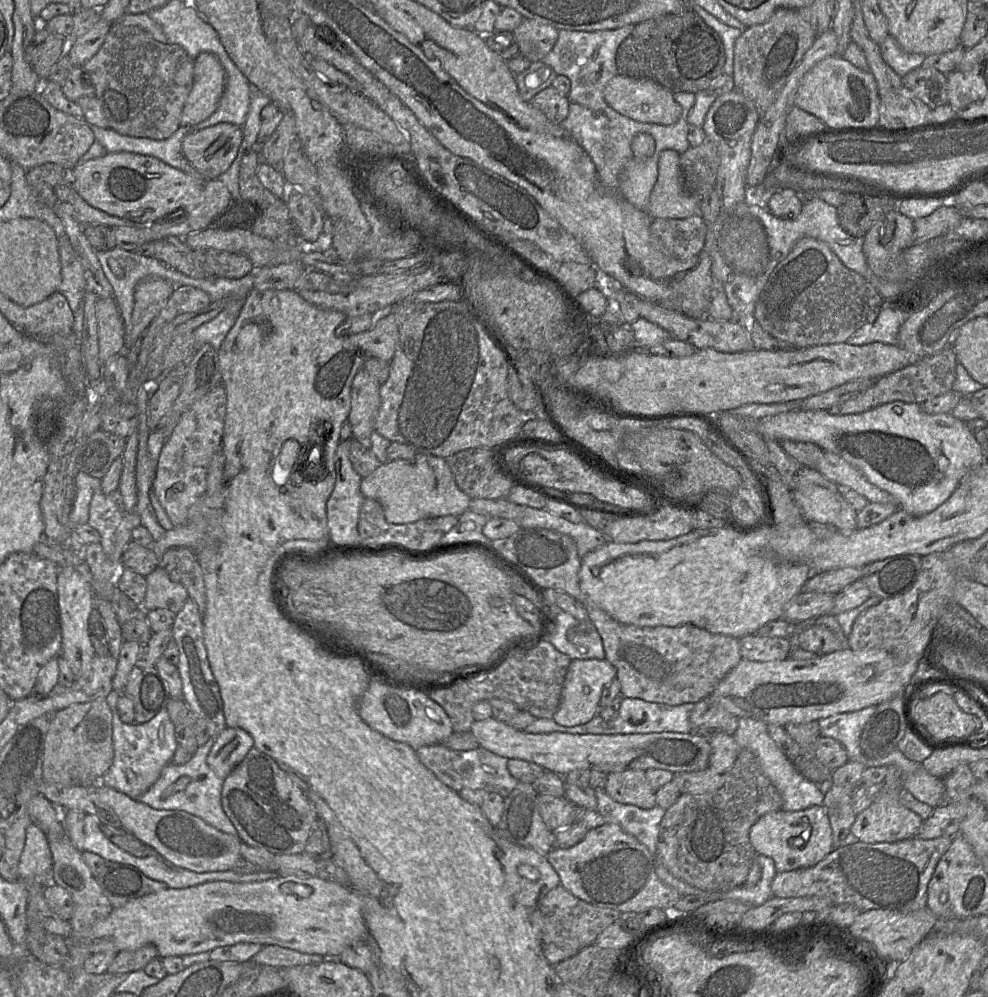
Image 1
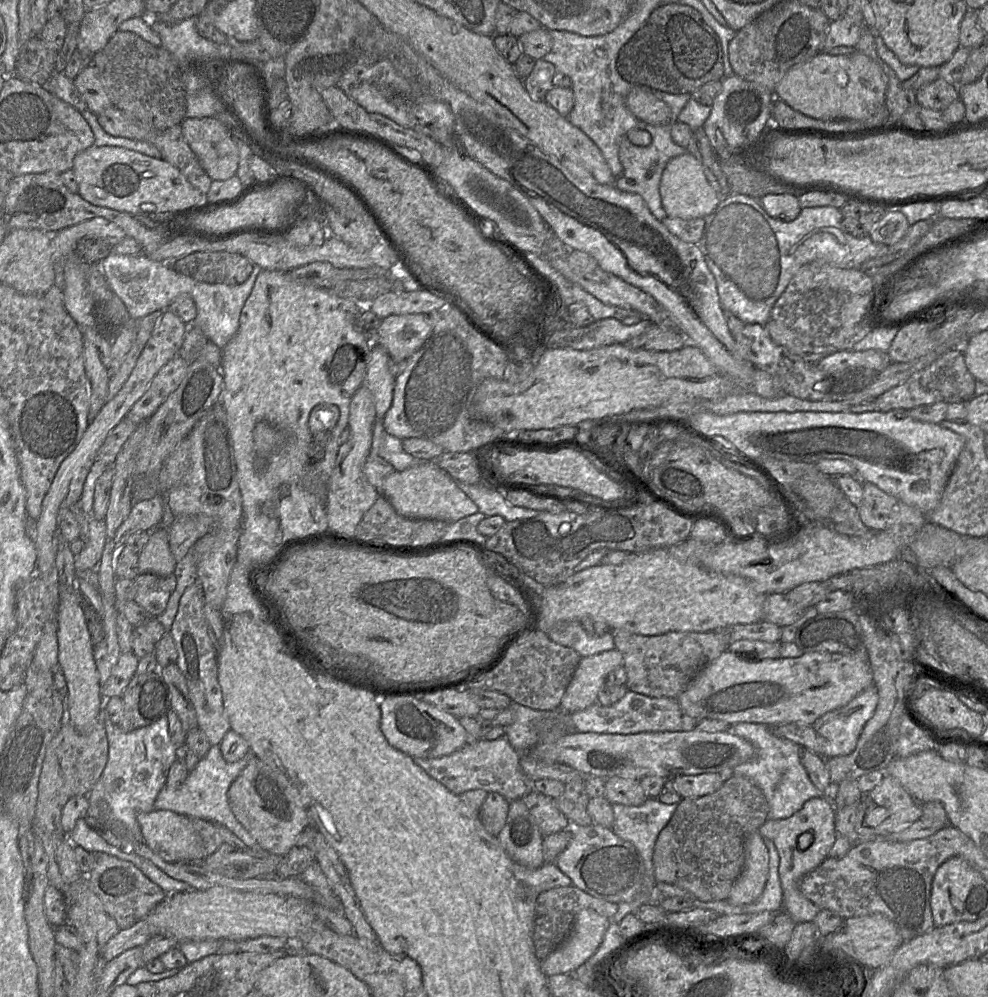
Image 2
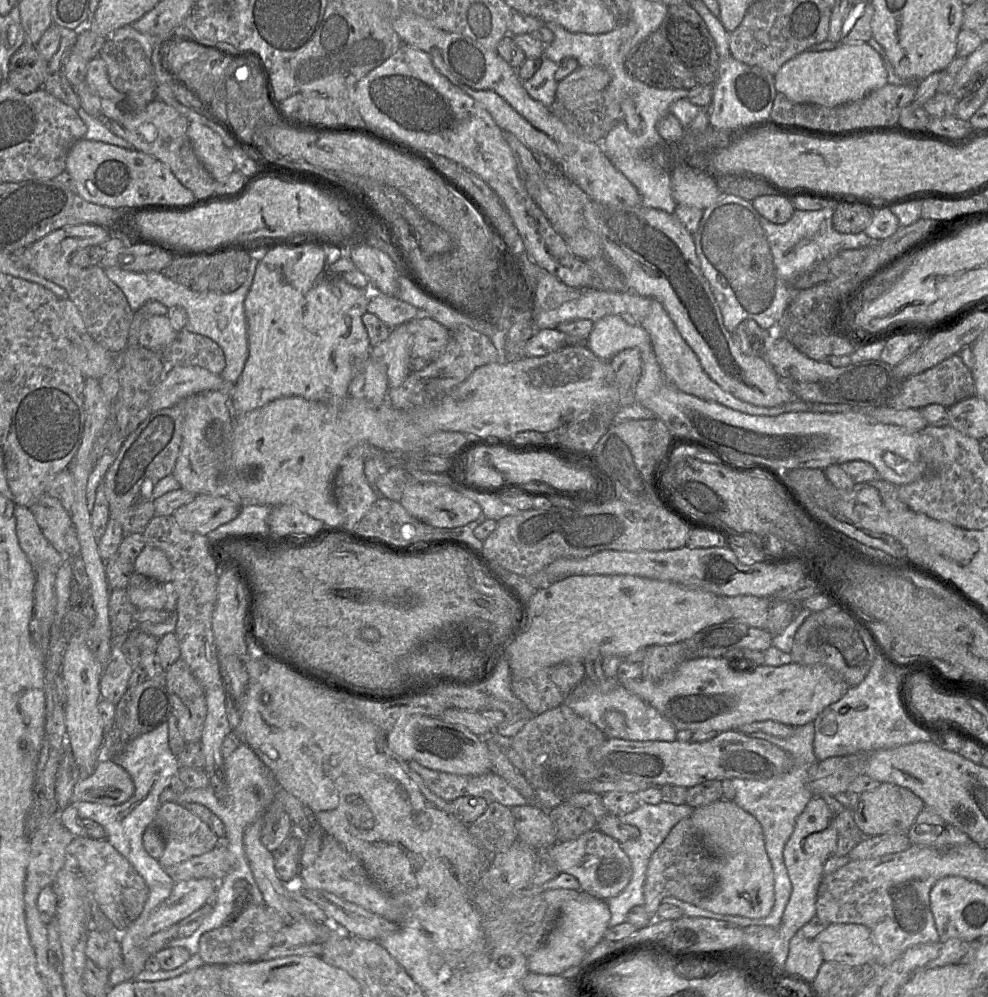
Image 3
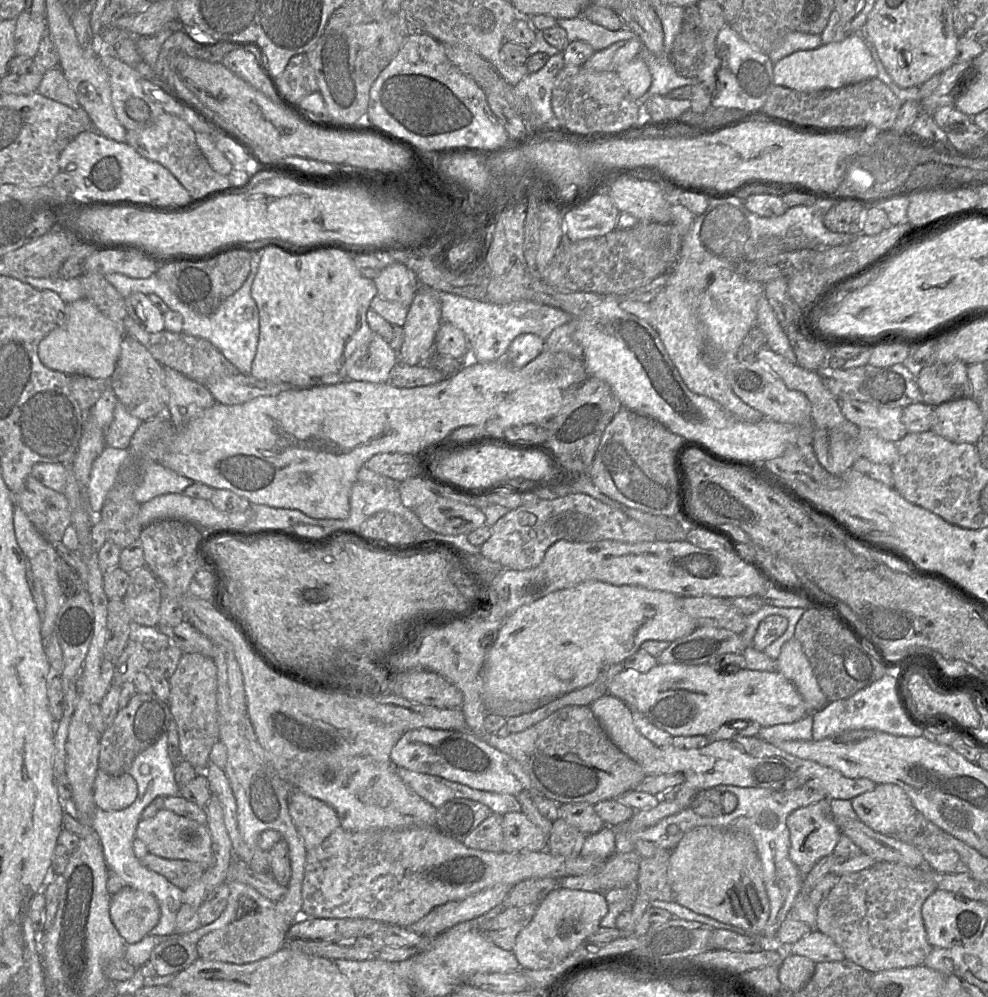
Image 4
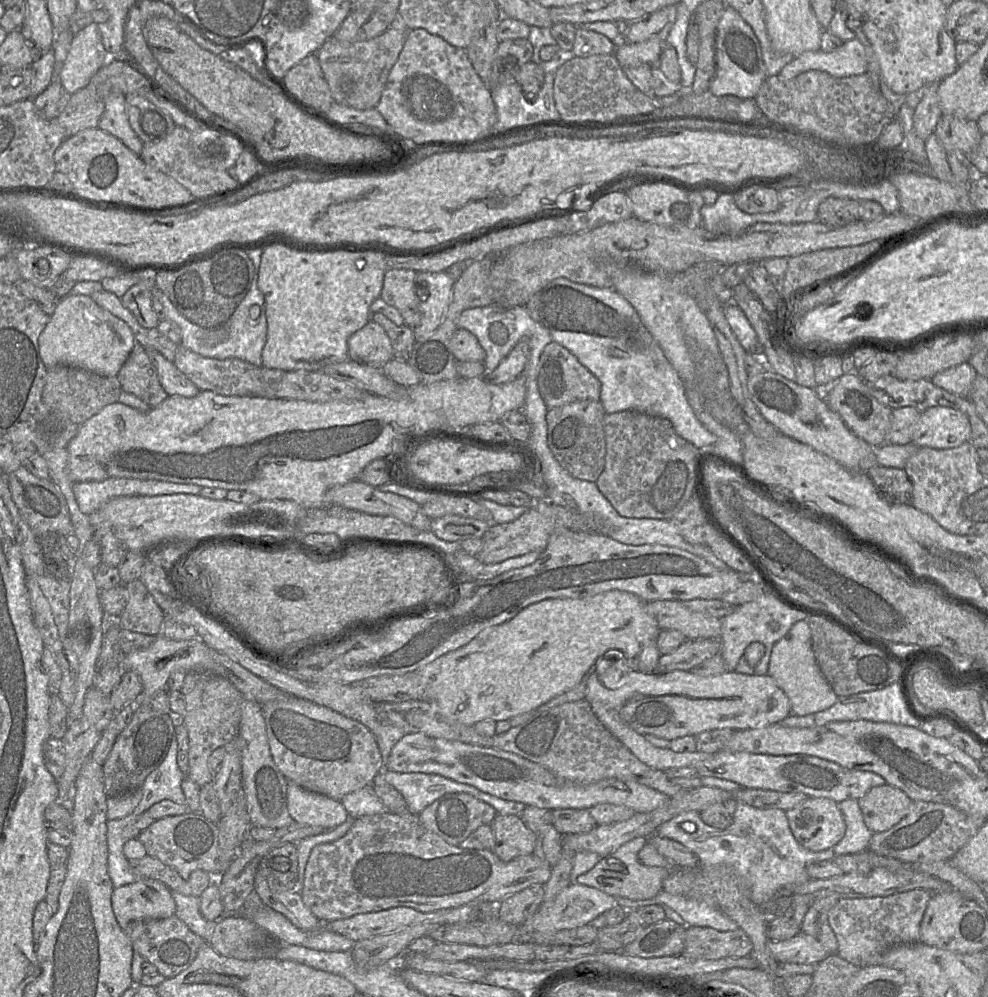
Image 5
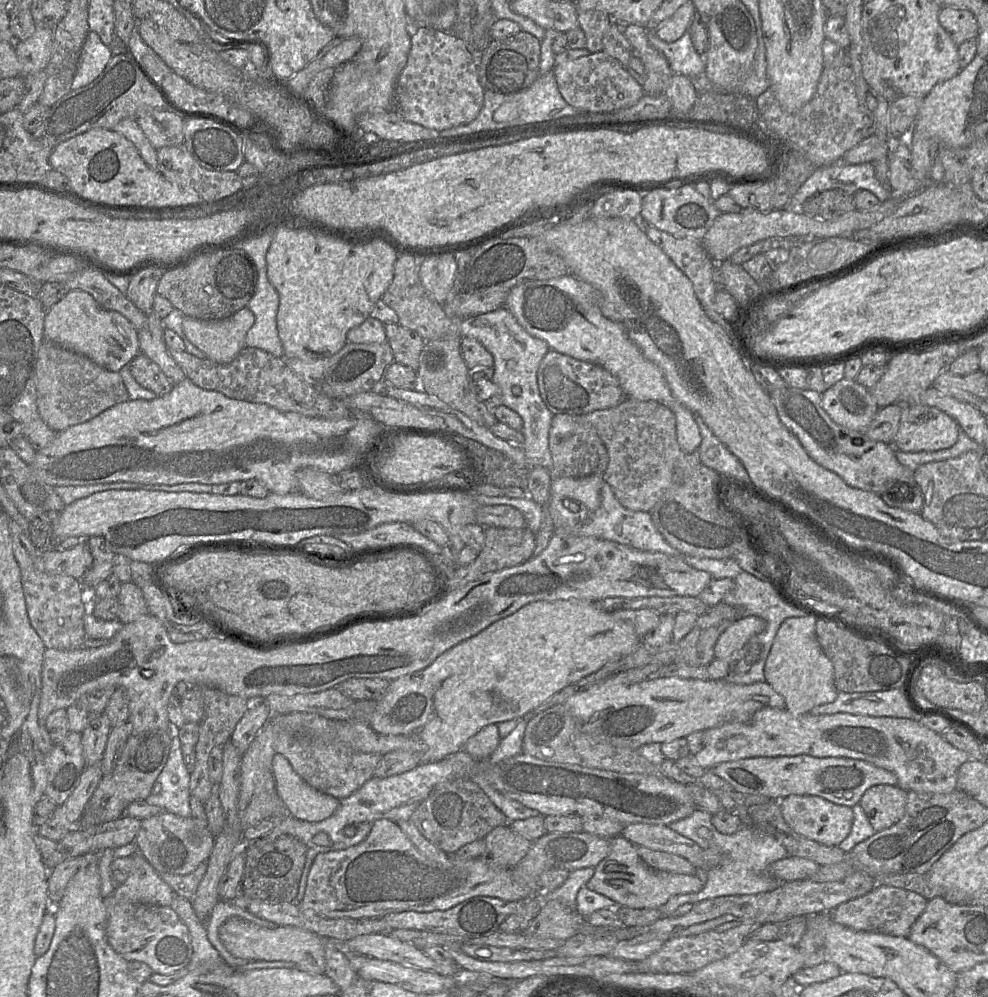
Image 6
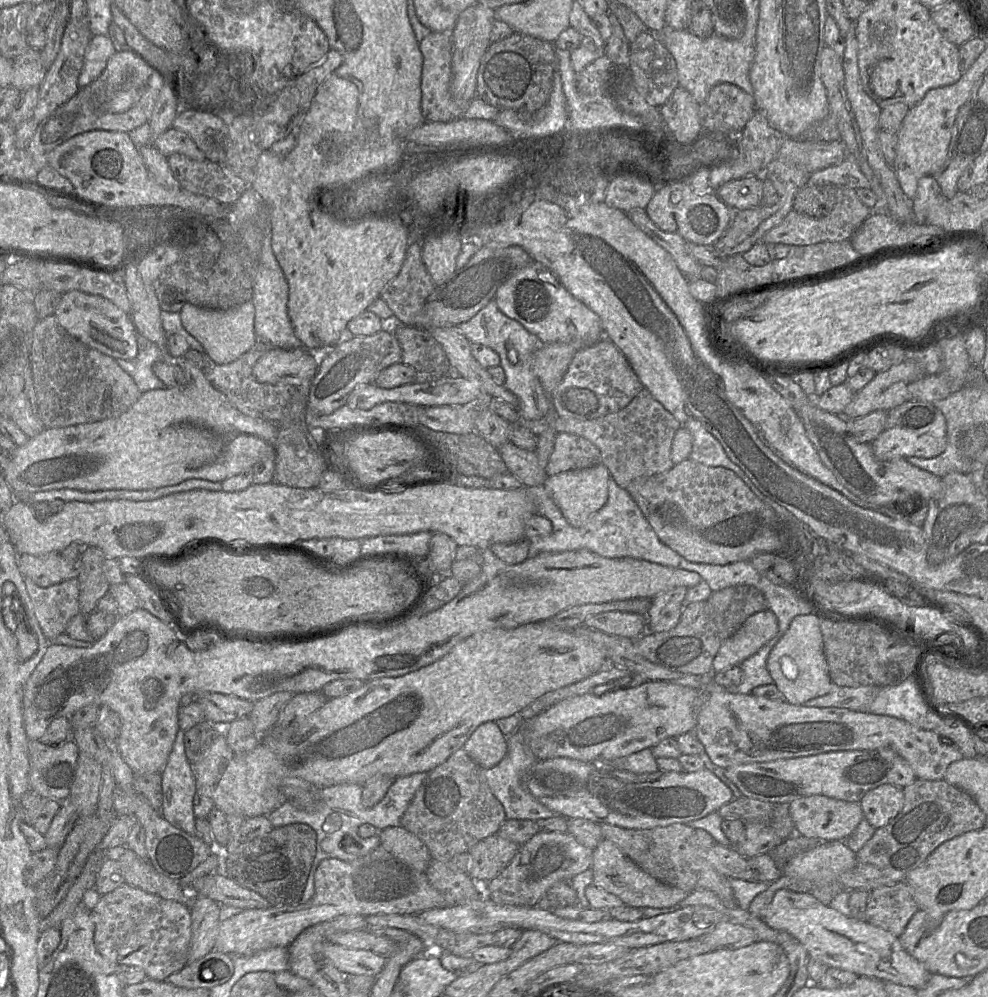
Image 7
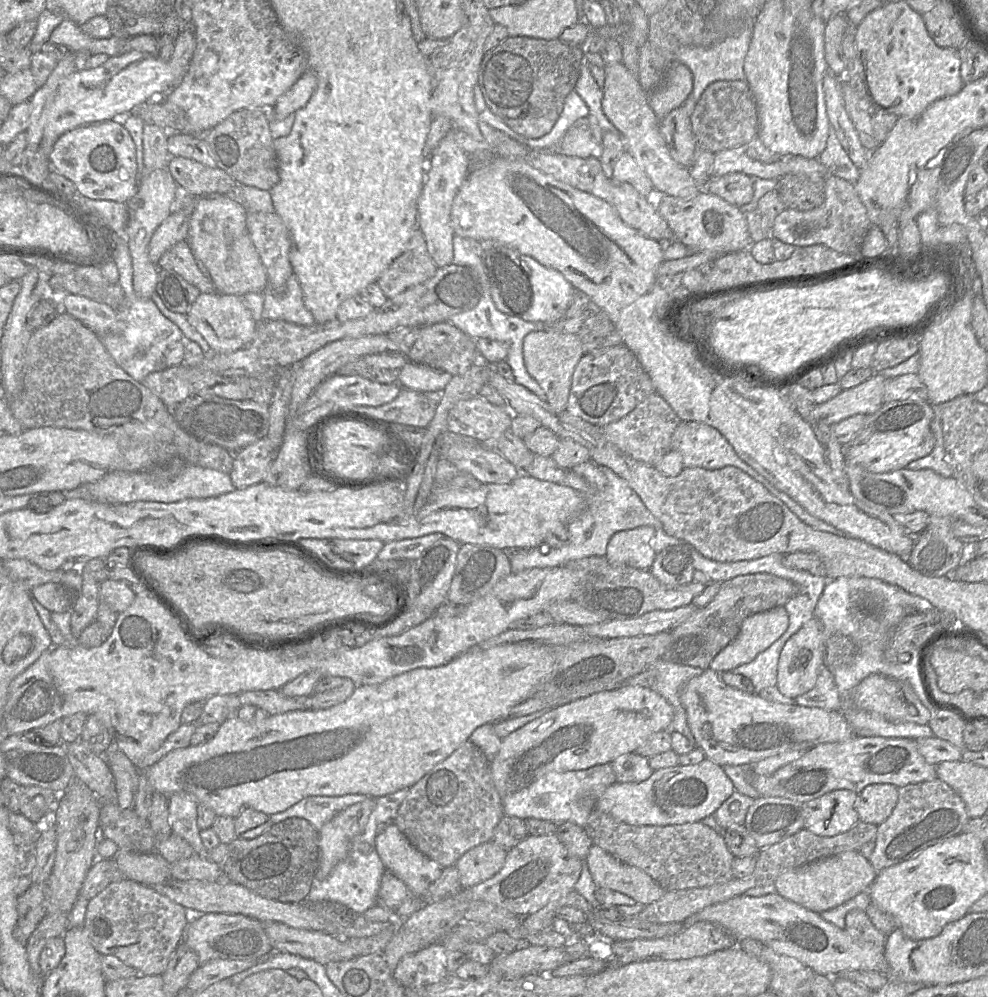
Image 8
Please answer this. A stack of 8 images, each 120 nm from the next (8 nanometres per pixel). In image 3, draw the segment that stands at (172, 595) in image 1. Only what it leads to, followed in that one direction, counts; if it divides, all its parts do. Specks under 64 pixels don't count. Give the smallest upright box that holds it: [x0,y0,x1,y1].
[126,572,166,611]

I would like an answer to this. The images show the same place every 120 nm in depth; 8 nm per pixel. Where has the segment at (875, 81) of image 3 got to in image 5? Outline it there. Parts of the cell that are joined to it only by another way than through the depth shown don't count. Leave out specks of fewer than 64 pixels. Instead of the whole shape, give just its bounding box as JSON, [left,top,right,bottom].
[777,38,867,80]

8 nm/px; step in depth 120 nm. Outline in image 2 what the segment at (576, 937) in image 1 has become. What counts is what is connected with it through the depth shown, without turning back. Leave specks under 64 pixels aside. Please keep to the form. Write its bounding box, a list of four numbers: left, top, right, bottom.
[533,885,618,960]

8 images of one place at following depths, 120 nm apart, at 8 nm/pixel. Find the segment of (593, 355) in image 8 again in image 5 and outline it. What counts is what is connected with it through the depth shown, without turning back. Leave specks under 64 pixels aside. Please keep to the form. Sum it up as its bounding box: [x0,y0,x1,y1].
[537,340,601,408]

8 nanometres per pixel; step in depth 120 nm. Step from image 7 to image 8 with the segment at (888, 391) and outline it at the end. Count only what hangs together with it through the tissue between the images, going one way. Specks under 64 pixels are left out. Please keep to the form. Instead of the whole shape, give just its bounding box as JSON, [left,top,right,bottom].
[813,374,886,425]

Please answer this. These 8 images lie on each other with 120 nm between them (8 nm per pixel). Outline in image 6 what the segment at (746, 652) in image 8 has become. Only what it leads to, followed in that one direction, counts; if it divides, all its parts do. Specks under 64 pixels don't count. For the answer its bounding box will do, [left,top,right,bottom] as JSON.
[714,616,766,659]

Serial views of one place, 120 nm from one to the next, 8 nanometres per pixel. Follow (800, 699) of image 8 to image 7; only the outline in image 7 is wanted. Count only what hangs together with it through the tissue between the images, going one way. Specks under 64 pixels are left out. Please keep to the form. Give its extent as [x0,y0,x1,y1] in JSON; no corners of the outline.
[803,682,880,712]

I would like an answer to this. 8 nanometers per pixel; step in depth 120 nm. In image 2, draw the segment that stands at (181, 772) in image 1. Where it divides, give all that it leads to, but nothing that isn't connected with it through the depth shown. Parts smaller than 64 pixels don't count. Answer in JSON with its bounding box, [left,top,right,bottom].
[154,744,259,848]

